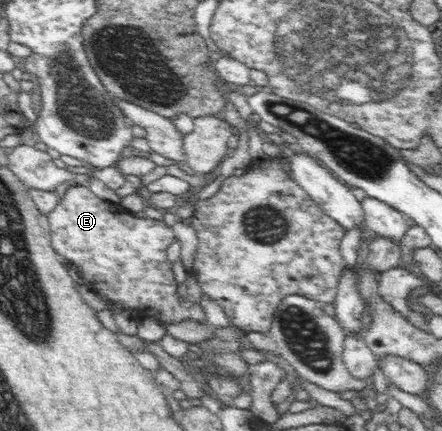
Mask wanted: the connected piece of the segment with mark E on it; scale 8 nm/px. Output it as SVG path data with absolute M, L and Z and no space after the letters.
M71 186L46 217L55 252L62 260L72 263L83 281L104 299L130 311L135 318L148 313L164 325L184 319L206 323L206 312L201 305L178 297L173 263L166 256L175 234L166 220L138 219L122 213L114 203L98 198L82 186Z

